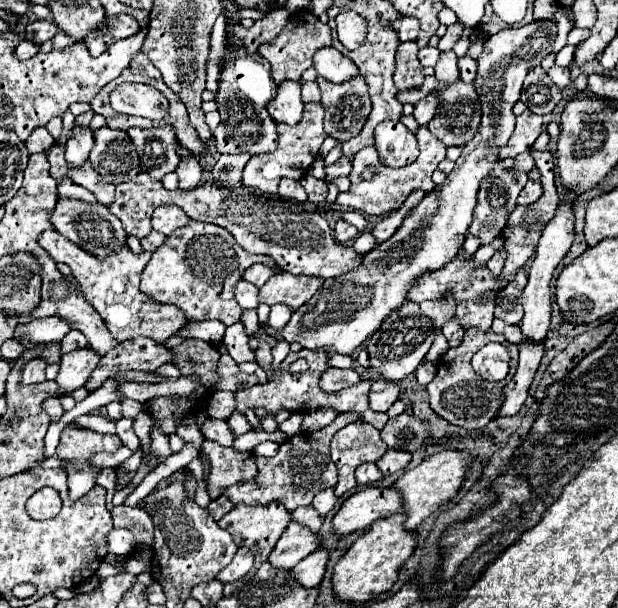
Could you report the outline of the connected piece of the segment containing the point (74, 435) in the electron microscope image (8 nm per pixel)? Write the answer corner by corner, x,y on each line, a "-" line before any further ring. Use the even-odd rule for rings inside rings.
70,422
62,430
62,438
60,438
60,446
56,450
56,456
62,460
62,466
68,472
68,490
70,490
72,500
80,500
84,494
88,494
94,488
98,474
102,472
100,468
92,466
90,458
94,454
98,454
98,452
116,452
120,446
122,446
122,442
120,442
120,438
116,434
98,434
94,430
80,428
74,422

